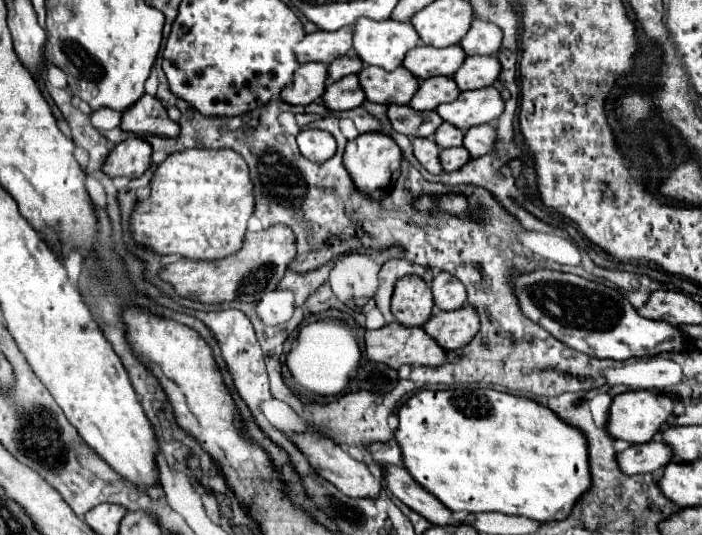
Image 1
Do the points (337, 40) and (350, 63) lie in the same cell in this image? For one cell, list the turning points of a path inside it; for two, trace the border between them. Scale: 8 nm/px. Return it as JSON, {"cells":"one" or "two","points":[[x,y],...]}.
{"cells":"two","points":[[327,66],[330,63],[333,63],[334,59],[339,59],[340,57],[342,57],[342,55],[346,55],[348,51],[352,50]]}

